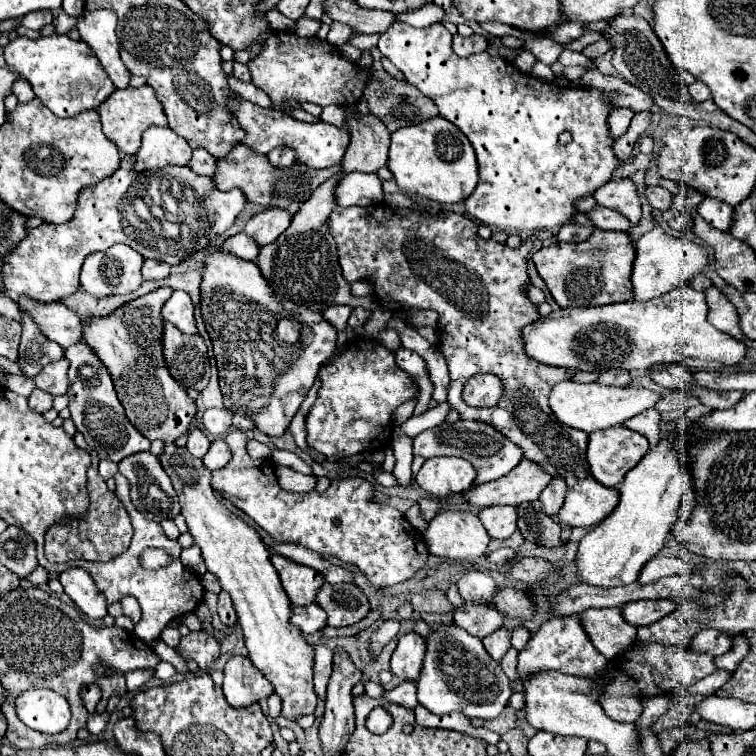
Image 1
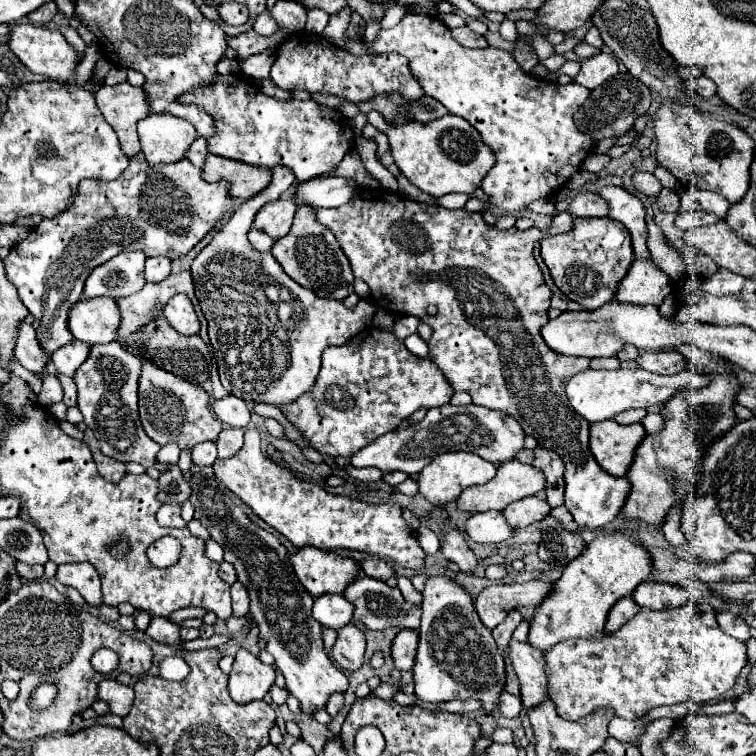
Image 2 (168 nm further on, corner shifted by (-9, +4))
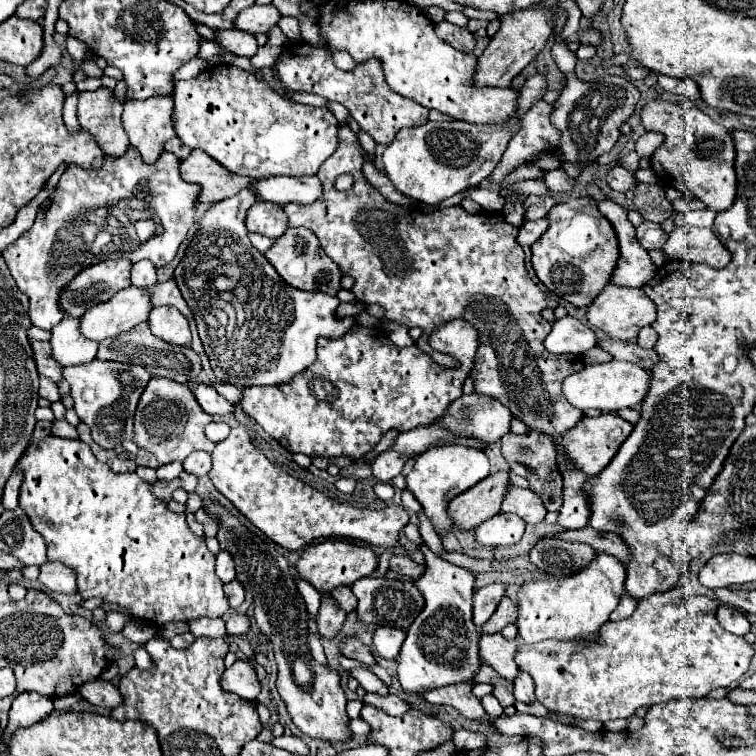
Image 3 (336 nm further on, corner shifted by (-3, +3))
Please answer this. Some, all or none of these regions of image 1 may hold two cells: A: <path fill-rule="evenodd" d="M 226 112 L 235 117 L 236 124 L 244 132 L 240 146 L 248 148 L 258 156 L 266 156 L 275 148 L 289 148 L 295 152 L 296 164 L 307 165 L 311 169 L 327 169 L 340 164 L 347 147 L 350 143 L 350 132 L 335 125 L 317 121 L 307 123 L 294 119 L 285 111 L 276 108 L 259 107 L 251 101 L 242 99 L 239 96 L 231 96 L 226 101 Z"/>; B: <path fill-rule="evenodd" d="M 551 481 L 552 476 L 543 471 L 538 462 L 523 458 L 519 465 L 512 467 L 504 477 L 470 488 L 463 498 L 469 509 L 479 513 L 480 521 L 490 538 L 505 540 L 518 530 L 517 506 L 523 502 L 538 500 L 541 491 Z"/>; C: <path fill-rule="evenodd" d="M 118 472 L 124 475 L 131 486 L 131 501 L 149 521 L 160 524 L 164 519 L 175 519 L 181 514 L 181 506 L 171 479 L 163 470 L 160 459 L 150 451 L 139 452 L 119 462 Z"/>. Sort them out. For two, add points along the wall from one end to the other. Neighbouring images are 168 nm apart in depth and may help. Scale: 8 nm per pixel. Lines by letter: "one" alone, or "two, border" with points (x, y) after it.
A: one
B: two, border (516, 506), (485, 506), (478, 512)
C: one

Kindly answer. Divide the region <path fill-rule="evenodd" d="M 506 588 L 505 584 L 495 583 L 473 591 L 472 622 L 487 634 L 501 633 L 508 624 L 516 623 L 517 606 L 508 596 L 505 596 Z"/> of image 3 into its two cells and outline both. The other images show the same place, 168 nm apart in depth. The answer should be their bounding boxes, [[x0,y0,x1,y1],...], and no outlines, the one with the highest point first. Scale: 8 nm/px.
[[472,583,506,628],[480,596,517,634]]

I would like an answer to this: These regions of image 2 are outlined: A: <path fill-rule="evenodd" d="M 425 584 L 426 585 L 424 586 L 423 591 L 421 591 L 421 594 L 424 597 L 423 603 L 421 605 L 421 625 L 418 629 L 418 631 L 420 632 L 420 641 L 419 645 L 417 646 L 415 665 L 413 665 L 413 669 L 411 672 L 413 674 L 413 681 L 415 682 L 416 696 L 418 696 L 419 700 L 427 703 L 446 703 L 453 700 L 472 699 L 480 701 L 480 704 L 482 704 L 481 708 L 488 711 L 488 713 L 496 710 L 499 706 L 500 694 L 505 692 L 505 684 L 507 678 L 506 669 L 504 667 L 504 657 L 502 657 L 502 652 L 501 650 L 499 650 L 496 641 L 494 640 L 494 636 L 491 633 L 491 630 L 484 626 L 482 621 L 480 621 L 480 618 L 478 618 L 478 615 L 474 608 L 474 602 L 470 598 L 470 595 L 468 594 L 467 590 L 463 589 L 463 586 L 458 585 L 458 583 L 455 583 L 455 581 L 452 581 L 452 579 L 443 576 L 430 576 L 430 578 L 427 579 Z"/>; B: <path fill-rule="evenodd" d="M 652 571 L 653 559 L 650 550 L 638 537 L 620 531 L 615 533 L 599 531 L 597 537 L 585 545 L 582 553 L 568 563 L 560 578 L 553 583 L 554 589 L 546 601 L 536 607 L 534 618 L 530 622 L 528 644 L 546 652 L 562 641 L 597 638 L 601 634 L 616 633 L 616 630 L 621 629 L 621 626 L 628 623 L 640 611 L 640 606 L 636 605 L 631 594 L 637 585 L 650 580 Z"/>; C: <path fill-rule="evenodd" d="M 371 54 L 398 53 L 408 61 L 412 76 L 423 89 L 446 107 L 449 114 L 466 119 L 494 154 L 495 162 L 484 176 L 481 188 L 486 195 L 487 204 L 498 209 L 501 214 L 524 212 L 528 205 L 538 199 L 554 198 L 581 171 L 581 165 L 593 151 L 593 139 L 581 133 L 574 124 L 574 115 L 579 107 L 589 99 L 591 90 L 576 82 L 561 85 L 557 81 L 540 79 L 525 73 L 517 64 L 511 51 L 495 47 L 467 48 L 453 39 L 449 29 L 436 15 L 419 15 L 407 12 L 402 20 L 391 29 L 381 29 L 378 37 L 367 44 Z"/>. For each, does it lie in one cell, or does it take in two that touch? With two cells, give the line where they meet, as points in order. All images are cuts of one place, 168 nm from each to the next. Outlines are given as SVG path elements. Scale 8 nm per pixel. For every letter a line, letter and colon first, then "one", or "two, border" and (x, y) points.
A: one
B: two, border (630, 596), (622, 596), (607, 611), (602, 630), (603, 633)
C: one

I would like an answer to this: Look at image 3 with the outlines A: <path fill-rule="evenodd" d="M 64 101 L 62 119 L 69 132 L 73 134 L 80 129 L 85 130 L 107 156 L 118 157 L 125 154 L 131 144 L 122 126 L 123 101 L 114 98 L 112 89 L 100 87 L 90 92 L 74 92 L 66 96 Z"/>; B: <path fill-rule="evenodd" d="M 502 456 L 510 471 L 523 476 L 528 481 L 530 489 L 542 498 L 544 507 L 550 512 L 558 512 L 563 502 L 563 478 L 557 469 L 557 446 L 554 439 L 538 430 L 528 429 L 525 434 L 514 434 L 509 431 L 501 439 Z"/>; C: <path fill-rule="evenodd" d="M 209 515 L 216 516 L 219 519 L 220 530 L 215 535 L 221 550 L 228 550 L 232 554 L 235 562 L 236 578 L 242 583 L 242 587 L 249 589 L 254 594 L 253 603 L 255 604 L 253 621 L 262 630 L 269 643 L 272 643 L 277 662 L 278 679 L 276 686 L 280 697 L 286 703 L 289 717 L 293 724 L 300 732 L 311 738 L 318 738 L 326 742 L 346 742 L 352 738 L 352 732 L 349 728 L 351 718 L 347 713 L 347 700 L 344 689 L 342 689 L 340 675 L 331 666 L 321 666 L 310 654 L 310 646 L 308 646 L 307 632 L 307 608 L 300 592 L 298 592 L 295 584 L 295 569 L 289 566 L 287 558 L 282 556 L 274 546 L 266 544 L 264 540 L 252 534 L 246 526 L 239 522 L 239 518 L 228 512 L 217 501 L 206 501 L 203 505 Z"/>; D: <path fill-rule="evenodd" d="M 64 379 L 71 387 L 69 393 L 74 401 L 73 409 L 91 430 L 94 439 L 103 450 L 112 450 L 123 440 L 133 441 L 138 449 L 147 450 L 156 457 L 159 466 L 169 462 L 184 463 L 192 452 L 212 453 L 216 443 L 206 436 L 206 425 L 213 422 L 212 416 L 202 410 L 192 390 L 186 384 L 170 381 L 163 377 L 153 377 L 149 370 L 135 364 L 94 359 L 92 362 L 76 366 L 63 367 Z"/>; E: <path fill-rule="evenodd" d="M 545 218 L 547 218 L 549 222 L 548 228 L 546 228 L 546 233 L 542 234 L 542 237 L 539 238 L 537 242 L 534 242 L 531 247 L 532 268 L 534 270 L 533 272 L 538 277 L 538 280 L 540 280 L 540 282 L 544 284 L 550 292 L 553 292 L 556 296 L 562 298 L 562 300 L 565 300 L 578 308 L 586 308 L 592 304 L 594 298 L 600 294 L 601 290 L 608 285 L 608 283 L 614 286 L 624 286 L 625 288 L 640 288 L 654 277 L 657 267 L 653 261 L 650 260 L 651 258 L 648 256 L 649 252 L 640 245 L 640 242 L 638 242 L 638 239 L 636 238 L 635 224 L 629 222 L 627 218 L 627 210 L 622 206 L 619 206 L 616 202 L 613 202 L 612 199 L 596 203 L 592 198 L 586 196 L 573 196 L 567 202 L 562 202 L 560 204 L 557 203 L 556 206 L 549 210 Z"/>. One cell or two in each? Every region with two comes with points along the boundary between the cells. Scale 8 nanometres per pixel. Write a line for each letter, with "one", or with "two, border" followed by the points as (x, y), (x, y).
A: two, border (79, 92), (77, 94), (76, 117), (80, 128)
B: one
C: one
D: two, border (153, 378), (146, 384), (138, 398), (132, 421), (132, 440)
E: two, border (597, 203), (597, 209), (609, 221), (617, 240), (618, 257), (609, 276), (609, 282)

